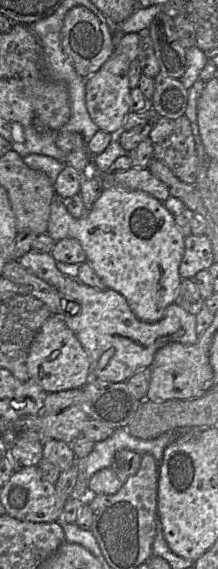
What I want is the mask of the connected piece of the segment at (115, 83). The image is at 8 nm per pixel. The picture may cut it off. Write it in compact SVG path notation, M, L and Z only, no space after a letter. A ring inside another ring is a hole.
M115 33L115 47L107 61L85 80L86 107L92 121L99 130L108 133L123 132L123 123L130 111L129 67L137 59L138 33Z

